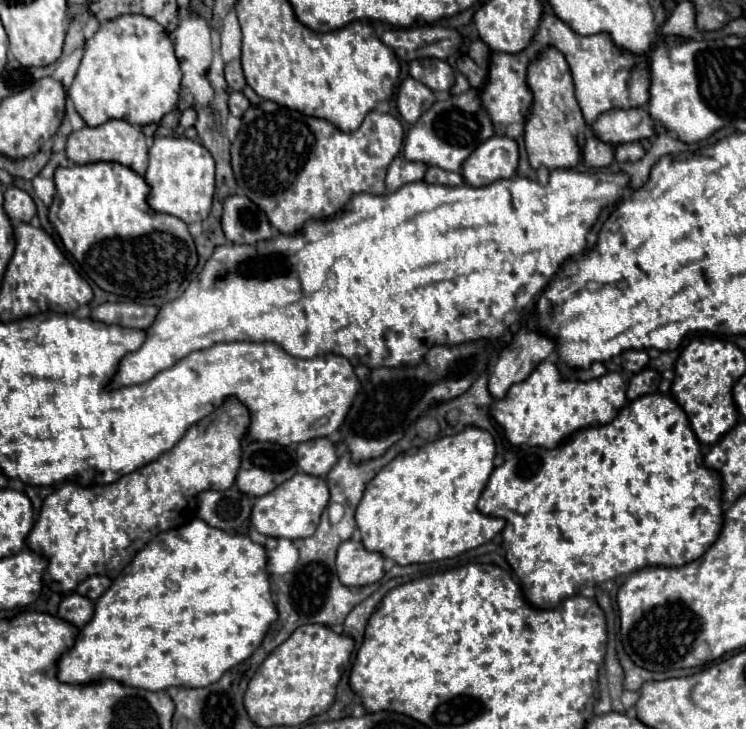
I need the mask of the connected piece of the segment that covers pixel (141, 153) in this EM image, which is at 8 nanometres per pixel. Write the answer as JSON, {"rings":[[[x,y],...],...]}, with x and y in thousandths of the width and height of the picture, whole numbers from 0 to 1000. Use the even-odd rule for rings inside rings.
{"rings":[[[147,163],[134,174],[113,174],[102,182],[97,182],[88,196],[88,213],[91,213],[91,218],[97,218],[105,226],[131,224],[131,221],[153,221],[153,224],[180,232],[188,240],[193,240],[196,229],[198,229],[196,188],[190,185],[188,177],[182,177],[174,169],[161,166],[161,163]]]}

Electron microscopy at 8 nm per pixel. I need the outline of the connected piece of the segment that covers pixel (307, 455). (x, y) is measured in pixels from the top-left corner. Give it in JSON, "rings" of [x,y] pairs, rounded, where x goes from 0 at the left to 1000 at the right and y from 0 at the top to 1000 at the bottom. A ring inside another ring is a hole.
{"rings":[[[418,602],[399,610],[399,638],[413,652],[437,654],[437,649],[453,635],[450,610],[437,602]]]}

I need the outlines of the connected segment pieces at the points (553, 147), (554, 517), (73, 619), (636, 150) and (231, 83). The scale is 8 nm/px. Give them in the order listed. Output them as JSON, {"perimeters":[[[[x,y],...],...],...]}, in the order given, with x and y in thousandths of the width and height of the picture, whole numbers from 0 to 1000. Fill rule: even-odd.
{"perimeters":[[[[740,64],[732,67],[724,81],[710,86],[708,117],[716,128],[716,147],[705,166],[702,196],[705,196],[705,210],[708,210],[713,232],[732,229],[735,235],[740,235],[740,232],[772,229],[780,218],[780,202],[777,202],[780,191],[772,177],[777,177],[777,171],[786,171],[786,169],[769,133],[767,103],[756,75]]],[[[871,539],[866,545],[842,550],[842,556],[834,558],[831,567],[818,580],[777,588],[777,591],[767,594],[761,602],[756,602],[751,610],[745,610],[743,616],[702,613],[694,627],[673,635],[670,641],[662,643],[662,649],[654,657],[651,671],[646,674],[641,698],[651,706],[678,712],[678,723],[673,728],[678,767],[681,767],[684,778],[689,781],[692,791],[700,797],[702,819],[724,835],[745,833],[753,822],[769,816],[769,808],[775,808],[780,802],[799,802],[799,800],[823,794],[828,789],[842,789],[842,786],[855,783],[869,775],[890,775],[890,778],[920,775],[920,772],[941,764],[941,759],[946,759],[946,753],[952,753],[952,748],[957,748],[957,742],[962,739],[962,731],[968,726],[968,715],[971,715],[965,649],[960,643],[952,643],[944,638],[941,610],[930,599],[930,591],[925,588],[925,578],[922,578],[920,567],[898,542],[887,542],[887,539]]],[[[105,813],[88,816],[78,833],[78,846],[94,852],[102,860],[115,857],[115,852],[121,852],[123,844],[126,844],[126,824]]],[[[850,193],[850,196],[839,196],[839,199],[828,199],[823,204],[823,210],[826,210],[826,221],[836,224],[836,221],[855,221],[855,218],[861,218],[866,207],[863,207],[863,202],[855,193]]],[[[308,84],[303,86],[303,111],[306,111],[306,119],[311,125],[324,125],[330,119],[330,106],[324,100],[324,92],[322,92],[322,84]]]]}

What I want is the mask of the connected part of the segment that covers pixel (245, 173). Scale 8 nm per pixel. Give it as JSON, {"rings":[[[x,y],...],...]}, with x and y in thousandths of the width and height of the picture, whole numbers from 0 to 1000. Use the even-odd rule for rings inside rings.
{"rings":[[[351,139],[324,158],[324,177],[311,196],[311,232],[330,270],[354,287],[362,309],[375,320],[394,322],[394,317],[399,317],[413,300],[442,298],[456,289],[475,265],[517,265],[515,243],[525,218],[536,210],[539,196],[542,174],[523,155],[496,152],[477,180],[456,180],[437,163],[413,160],[367,139]]]}

